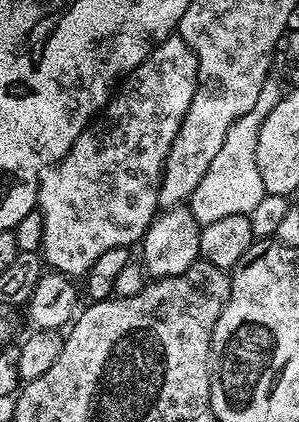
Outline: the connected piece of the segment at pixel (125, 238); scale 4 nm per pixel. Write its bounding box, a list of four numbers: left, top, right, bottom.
[38,36,198,275]

